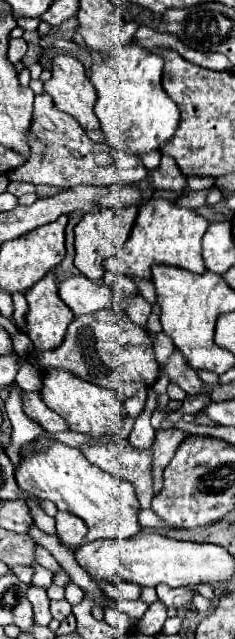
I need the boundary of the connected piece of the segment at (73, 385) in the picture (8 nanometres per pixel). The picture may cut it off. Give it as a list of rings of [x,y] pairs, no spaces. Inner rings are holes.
[[[57,368],[57,372],[41,372],[41,376],[43,376],[43,388],[41,388],[43,402],[53,412],[63,416],[73,432],[83,432],[91,434],[93,438],[99,438],[103,434],[117,434],[121,430],[123,400],[117,398],[113,390],[89,384],[87,380],[81,380],[79,376],[73,376],[63,368]]]

